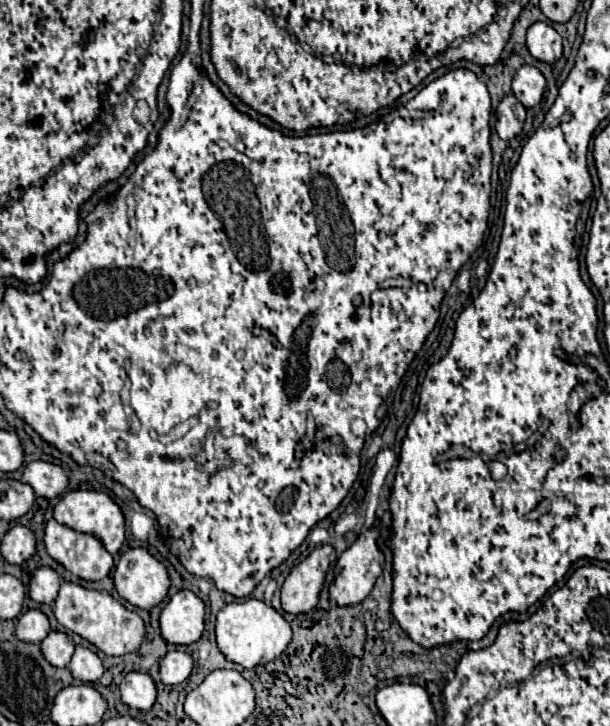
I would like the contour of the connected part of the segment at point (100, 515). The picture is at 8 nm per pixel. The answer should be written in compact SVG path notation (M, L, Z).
M74 490L68 492L60 498L60 502L54 506L54 520L76 530L76 532L84 532L84 534L96 534L96 538L100 538L100 542L104 544L104 548L110 554L116 554L120 550L120 546L124 544L124 536L126 536L126 526L124 526L124 516L122 510L118 508L118 504L104 492L96 492L96 490Z

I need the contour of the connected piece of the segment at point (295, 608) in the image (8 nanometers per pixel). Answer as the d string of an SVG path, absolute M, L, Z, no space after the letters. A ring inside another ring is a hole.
M322 544L314 548L306 560L292 568L282 584L282 608L286 612L304 614L318 604L318 594L330 566L332 552L334 548L330 544Z

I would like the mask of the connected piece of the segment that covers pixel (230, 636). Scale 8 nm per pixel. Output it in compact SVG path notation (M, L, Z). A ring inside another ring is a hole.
M246 598L244 602L226 604L216 616L216 644L226 660L240 664L246 670L254 670L260 664L276 660L288 646L292 638L290 624L266 602L256 598Z

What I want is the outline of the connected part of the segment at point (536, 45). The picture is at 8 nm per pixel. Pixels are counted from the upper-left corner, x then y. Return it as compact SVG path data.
M534 22L526 34L528 52L542 62L556 62L562 56L562 38L560 34L544 22Z

